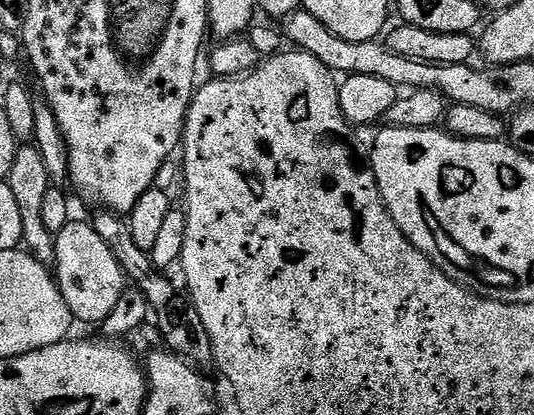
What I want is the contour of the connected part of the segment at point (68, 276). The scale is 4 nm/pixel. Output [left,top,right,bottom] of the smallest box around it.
[54,218,126,325]

